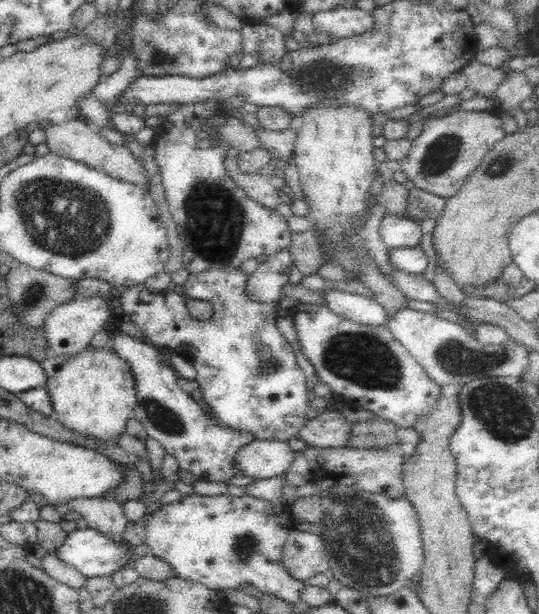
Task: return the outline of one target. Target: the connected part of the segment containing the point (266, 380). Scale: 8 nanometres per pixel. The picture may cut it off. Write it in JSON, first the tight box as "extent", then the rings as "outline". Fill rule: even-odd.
{"extent":[120,267,310,441],"outline":[[[214,267],[206,272],[190,275],[190,278],[186,280],[186,283],[181,289],[172,288],[169,290],[162,290],[162,292],[151,292],[146,288],[145,284],[134,286],[134,288],[126,288],[126,290],[120,292],[120,304],[122,304],[122,310],[124,310],[121,318],[136,324],[136,326],[140,328],[146,342],[152,343],[160,349],[166,348],[171,355],[177,354],[178,352],[184,354],[188,360],[192,361],[197,372],[195,381],[198,383],[198,390],[202,393],[203,402],[207,405],[209,412],[212,412],[212,416],[218,419],[220,423],[234,430],[253,434],[254,438],[258,440],[287,441],[294,437],[294,434],[297,434],[298,430],[301,430],[301,428],[307,424],[305,414],[310,400],[308,399],[308,388],[306,387],[306,383],[309,376],[300,369],[298,363],[296,363],[296,353],[294,349],[292,349],[292,346],[286,341],[280,331],[278,331],[278,327],[276,327],[276,318],[279,310],[278,299],[272,302],[258,302],[254,299],[250,299],[250,297],[246,295],[245,290],[248,278],[249,276],[246,276],[239,268],[224,269],[221,267]],[[186,297],[210,301],[213,306],[212,316],[206,320],[194,318],[187,309]]]}

